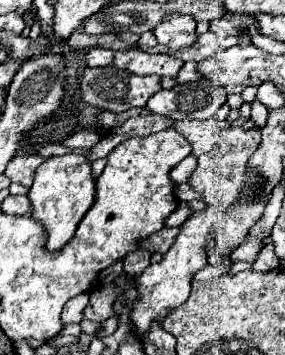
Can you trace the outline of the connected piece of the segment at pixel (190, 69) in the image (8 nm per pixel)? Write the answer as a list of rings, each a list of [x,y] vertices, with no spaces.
[[[184,63],[184,67],[176,75],[176,83],[184,85],[184,83],[190,83],[190,81],[196,81],[198,77],[200,75],[196,75],[196,63]]]

